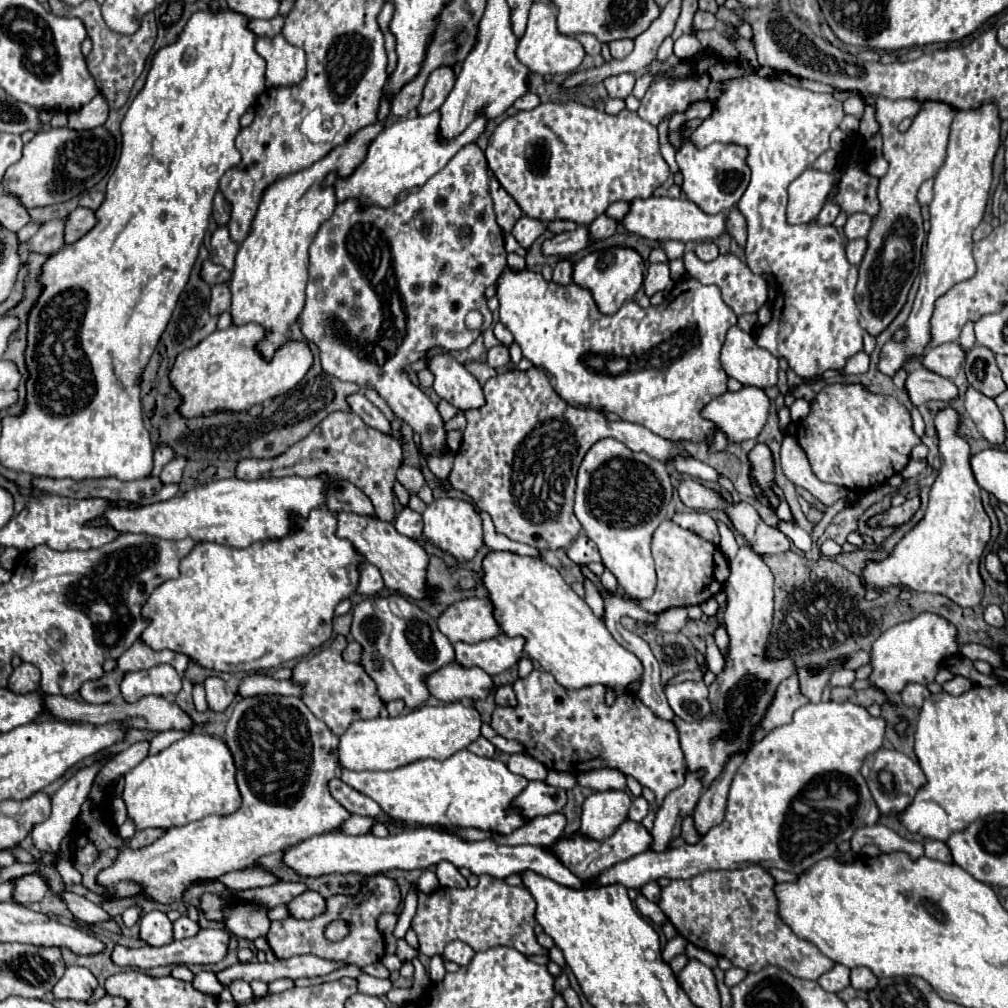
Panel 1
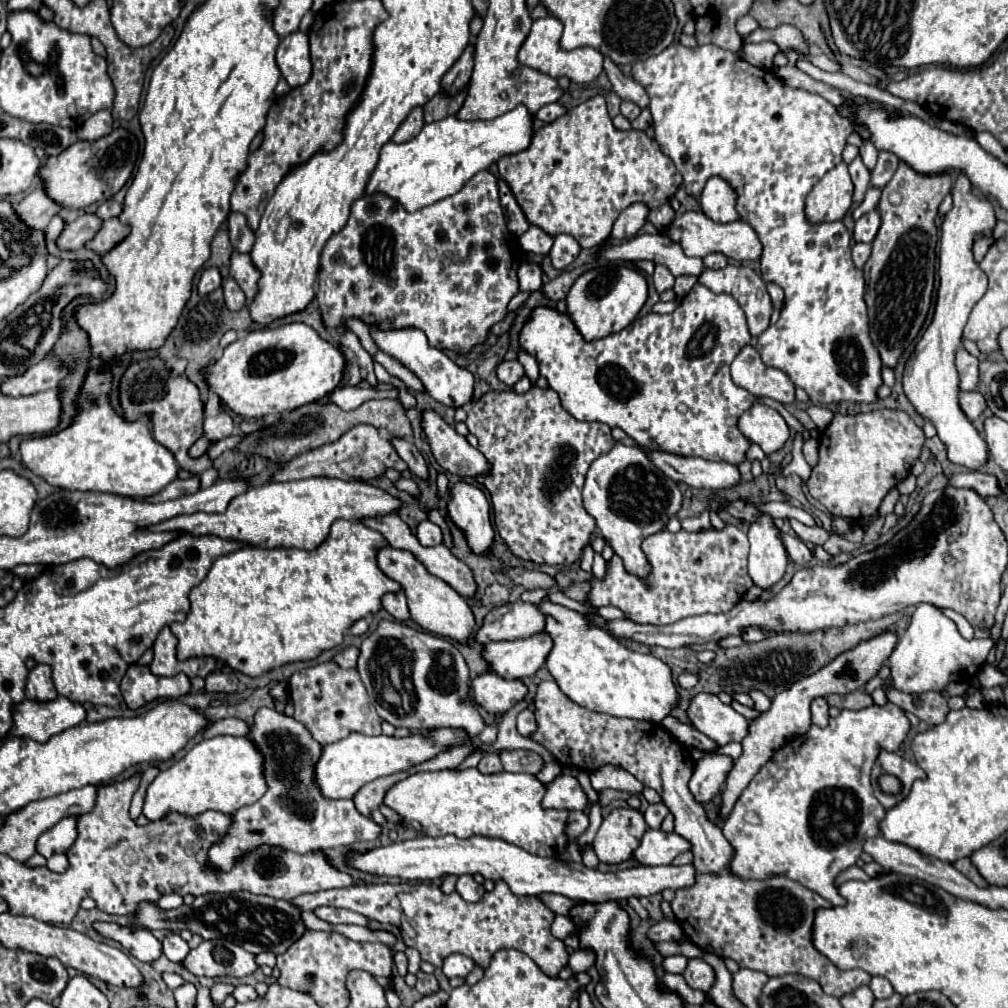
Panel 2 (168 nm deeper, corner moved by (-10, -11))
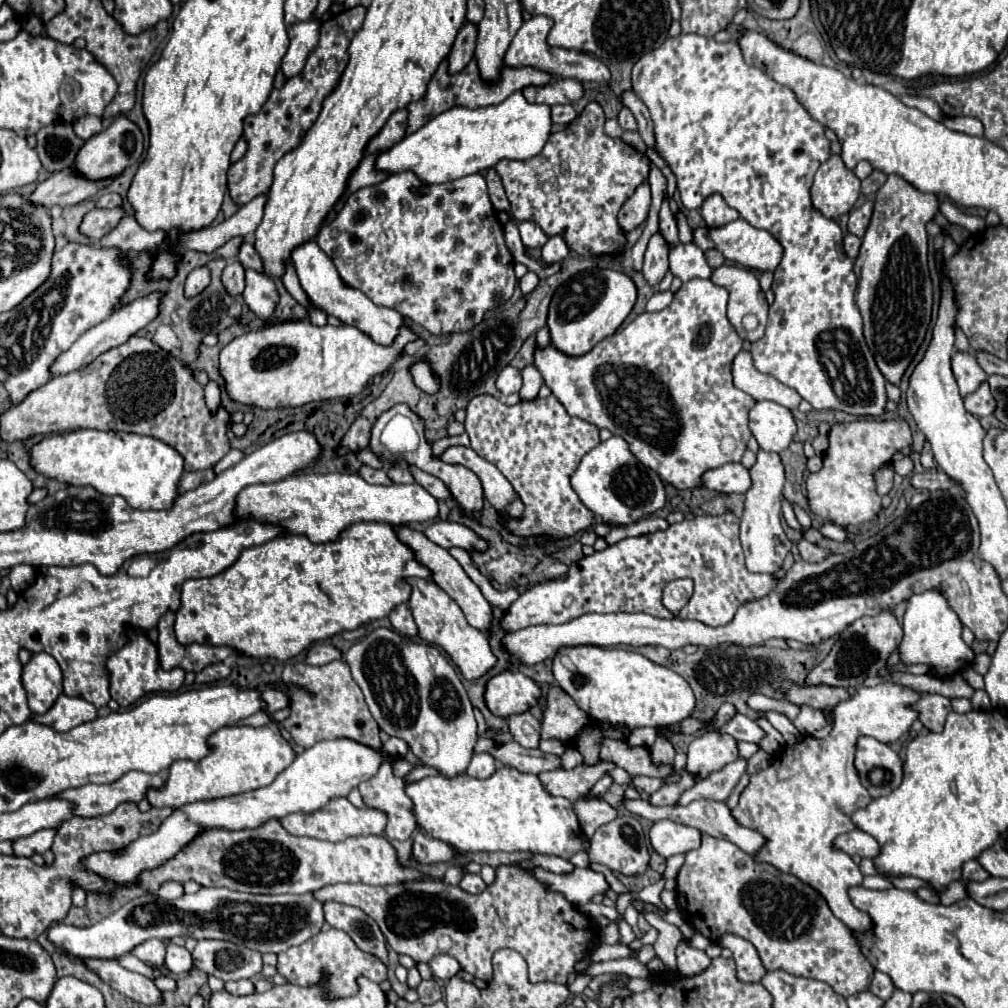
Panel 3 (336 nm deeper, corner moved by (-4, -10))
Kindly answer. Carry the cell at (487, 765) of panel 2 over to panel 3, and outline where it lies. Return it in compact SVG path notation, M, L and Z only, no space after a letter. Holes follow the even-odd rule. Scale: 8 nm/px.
M480 753L480 755L474 755L472 757L466 773L472 775L472 777L476 777L476 779L486 779L486 777L490 777L496 771L496 767L498 765L496 765L496 761L494 761L492 755Z

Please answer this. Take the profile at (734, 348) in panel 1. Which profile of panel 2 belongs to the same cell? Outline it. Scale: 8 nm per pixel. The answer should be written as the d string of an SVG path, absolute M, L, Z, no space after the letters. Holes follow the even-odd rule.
M744 346L734 358L732 380L750 394L772 398L784 406L796 400L792 380L782 370L764 366L758 352L752 346Z

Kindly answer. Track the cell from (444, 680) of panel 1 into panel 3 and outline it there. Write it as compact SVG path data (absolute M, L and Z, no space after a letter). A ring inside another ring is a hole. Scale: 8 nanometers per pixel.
M508 669L494 675L486 683L484 701L490 713L498 717L508 717L528 711L540 699L540 687L536 681L520 673L518 669Z

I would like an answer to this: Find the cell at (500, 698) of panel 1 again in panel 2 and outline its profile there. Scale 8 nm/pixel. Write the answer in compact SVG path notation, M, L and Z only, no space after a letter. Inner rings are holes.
M526 708L518 714L518 732L522 736L532 736L536 732L536 718L534 718L532 710Z

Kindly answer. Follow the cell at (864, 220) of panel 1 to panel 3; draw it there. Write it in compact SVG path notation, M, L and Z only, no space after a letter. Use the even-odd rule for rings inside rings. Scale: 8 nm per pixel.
M866 201L862 207L850 211L850 219L848 219L848 231L856 237L862 237L868 223L872 217L872 201Z

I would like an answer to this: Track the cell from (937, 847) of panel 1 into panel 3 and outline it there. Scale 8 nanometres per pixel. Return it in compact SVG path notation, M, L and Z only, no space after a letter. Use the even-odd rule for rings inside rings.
M970 859L962 865L962 879L964 881L984 881L990 875L980 867L980 863L976 859Z

